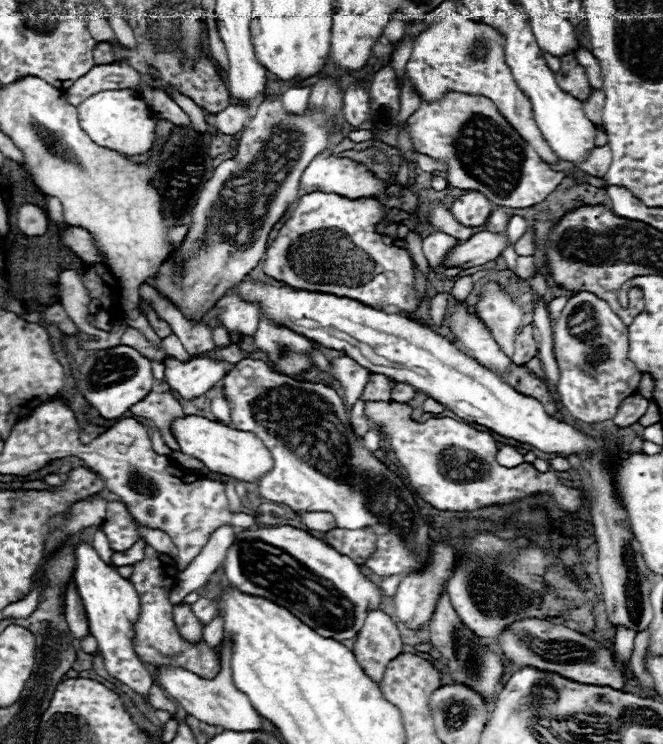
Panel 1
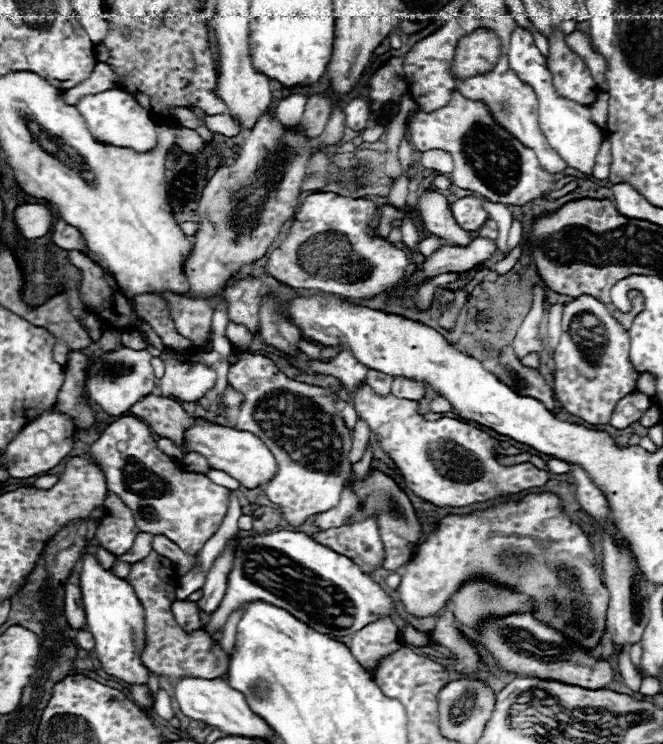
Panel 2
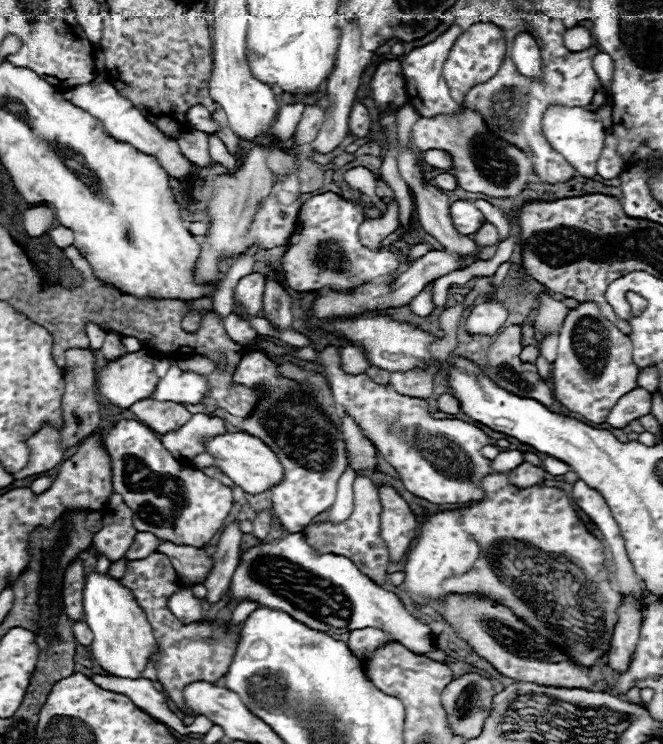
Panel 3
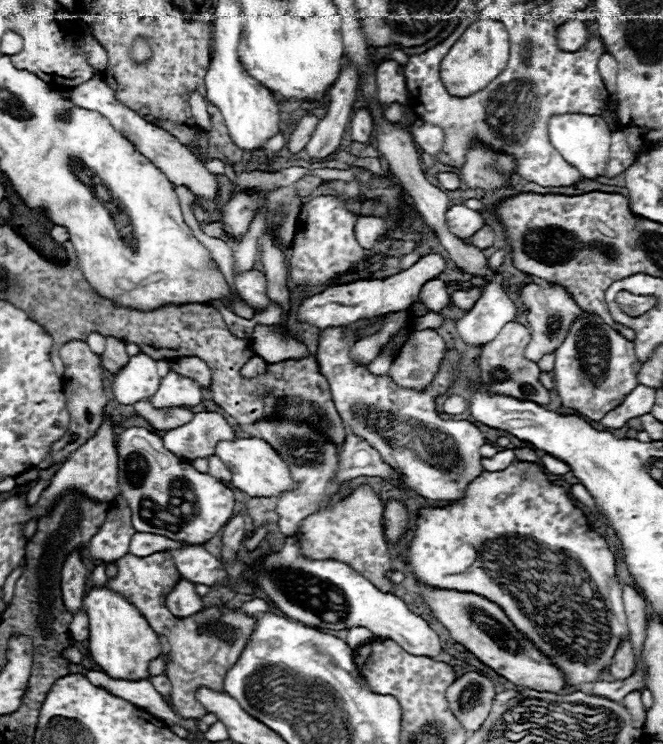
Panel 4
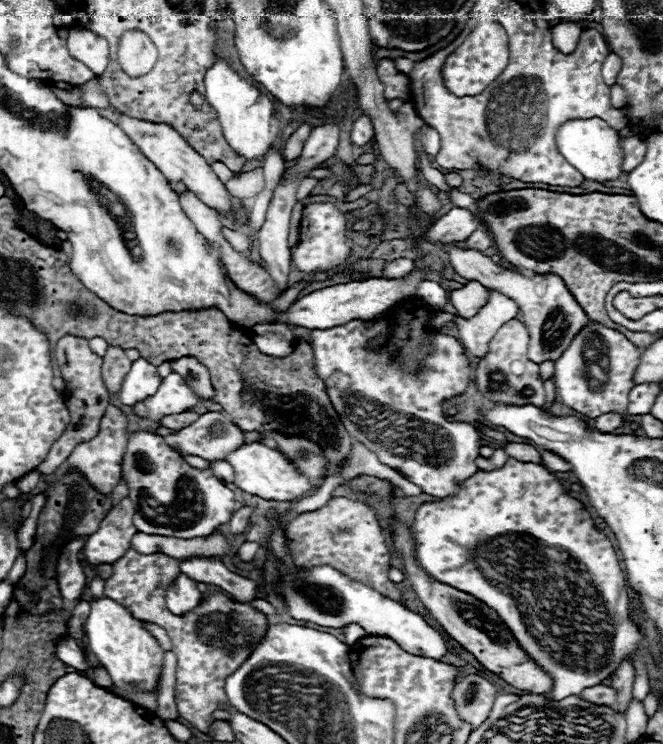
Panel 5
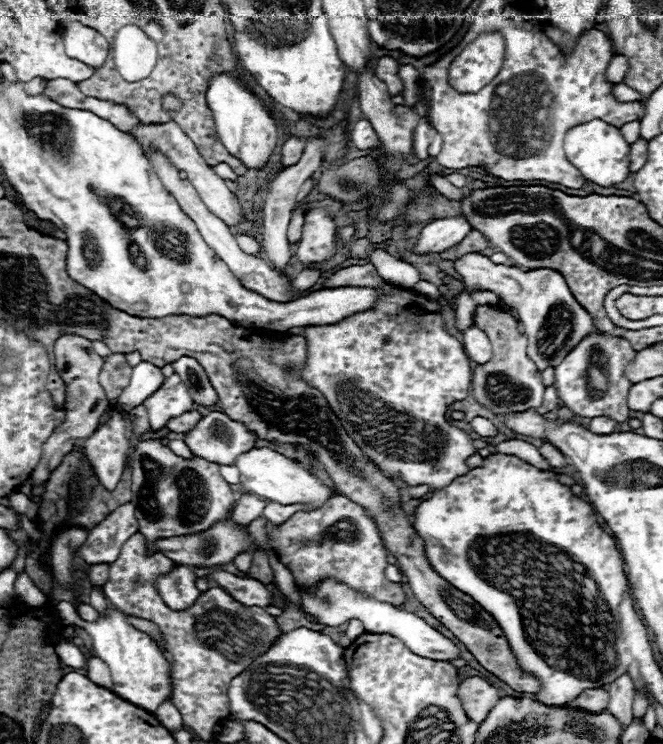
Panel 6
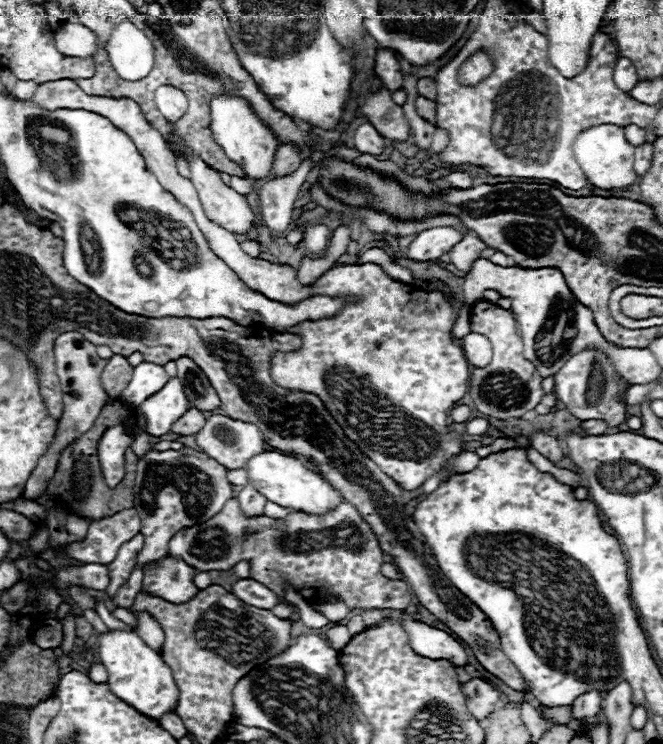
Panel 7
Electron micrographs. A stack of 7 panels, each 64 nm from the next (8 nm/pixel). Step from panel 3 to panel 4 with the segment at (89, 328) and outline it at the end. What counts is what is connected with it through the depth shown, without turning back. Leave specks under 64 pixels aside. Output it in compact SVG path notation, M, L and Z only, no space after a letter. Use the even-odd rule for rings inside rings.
M92 332L88 336L88 346L90 346L90 350L94 354L102 354L104 352L104 346L106 346L106 338L102 334L98 334L98 332Z

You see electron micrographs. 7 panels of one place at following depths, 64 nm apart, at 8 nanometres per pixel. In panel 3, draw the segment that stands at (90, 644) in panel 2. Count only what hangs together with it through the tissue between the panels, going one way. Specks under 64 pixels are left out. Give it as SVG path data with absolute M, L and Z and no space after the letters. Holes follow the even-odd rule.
M78 621L73 624L73 634L77 643L84 646L91 644L93 640L93 635L91 630L88 628L88 625L84 621Z

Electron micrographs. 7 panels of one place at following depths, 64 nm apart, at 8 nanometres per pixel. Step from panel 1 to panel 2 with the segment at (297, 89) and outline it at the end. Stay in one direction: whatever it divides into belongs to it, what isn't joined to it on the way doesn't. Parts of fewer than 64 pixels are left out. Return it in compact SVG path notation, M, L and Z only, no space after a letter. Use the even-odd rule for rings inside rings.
M290 94L280 100L276 106L278 120L286 126L296 126L302 116L304 116L304 106L306 106L306 96L304 94Z

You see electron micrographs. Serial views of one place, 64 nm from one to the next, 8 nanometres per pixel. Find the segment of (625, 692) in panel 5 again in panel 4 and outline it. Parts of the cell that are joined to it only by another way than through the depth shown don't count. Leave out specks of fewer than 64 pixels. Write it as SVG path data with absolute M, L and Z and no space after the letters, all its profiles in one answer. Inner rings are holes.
M626 638L618 644L618 650L616 650L612 664L610 664L610 672L616 680L628 678L634 672L634 652L632 652L630 638Z

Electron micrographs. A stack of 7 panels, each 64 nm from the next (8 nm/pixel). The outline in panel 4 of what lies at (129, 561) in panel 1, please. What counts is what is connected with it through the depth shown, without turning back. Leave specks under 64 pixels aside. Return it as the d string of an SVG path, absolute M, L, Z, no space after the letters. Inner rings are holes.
M136 532L132 536L132 542L130 542L130 554L142 558L142 556L150 556L154 552L164 552L168 548L182 548L182 546L184 546L184 542L176 542L176 540L170 540L166 536Z

